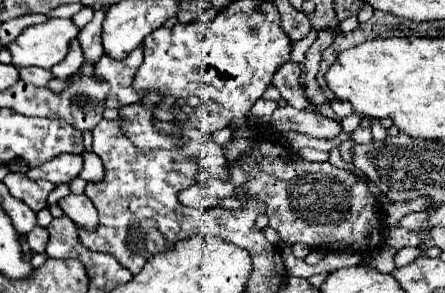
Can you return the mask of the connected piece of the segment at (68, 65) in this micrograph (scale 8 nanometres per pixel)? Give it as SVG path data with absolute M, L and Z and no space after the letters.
M78 38L71 41L69 52L74 52L74 59L68 54L62 62L55 65L51 69L55 77L64 79L73 74L82 65L84 57Z

